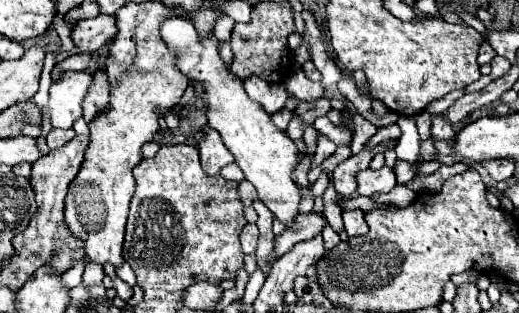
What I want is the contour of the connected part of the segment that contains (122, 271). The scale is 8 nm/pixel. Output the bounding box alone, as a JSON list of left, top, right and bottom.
[115,262,135,288]

